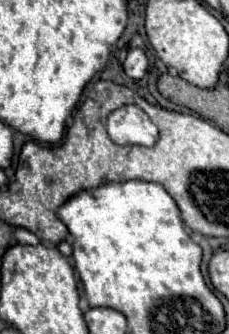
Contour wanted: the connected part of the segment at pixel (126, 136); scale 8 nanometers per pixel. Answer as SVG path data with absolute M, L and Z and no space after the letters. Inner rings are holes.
M122 106L108 116L108 136L114 144L152 146L158 138L158 128L138 106Z

